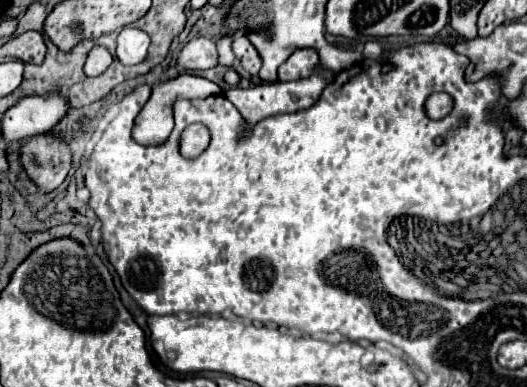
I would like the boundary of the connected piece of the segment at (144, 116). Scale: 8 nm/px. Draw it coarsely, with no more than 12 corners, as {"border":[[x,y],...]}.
{"border":[[180,74],[154,86],[132,136],[160,144],[172,132],[176,100],[222,94],[220,86]]}

